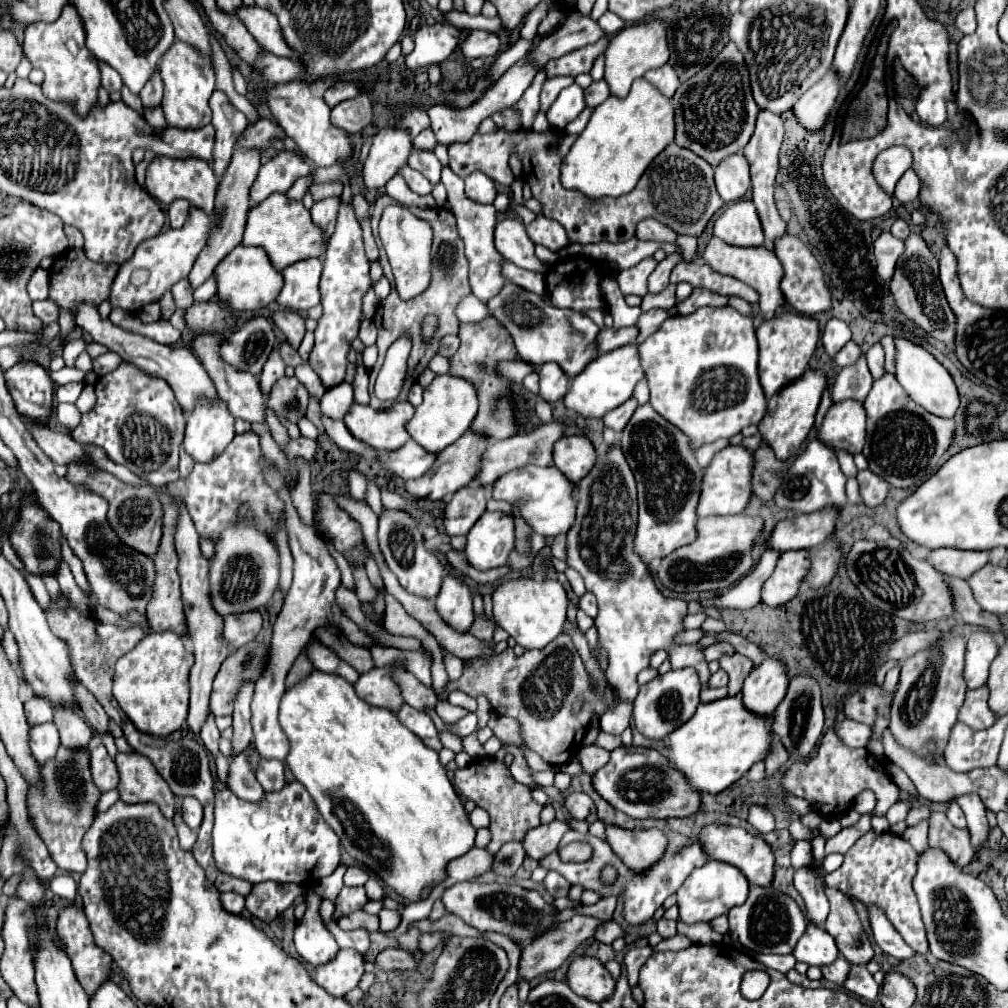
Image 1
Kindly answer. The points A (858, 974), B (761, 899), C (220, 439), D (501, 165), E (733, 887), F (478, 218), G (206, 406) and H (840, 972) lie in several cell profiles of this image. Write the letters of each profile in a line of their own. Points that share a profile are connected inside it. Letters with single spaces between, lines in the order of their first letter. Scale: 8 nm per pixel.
A
B
C G
D
E
F
H

